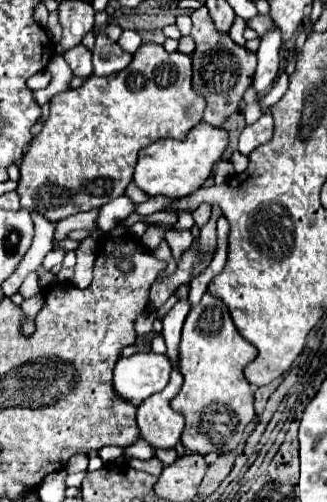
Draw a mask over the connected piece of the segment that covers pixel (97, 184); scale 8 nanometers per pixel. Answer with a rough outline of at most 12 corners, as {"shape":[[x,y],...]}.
{"shape":[[185,53],[51,99],[23,209],[57,223],[125,193],[139,151],[203,119]]}

